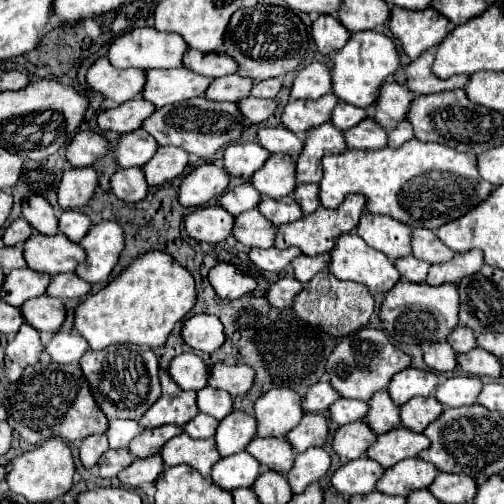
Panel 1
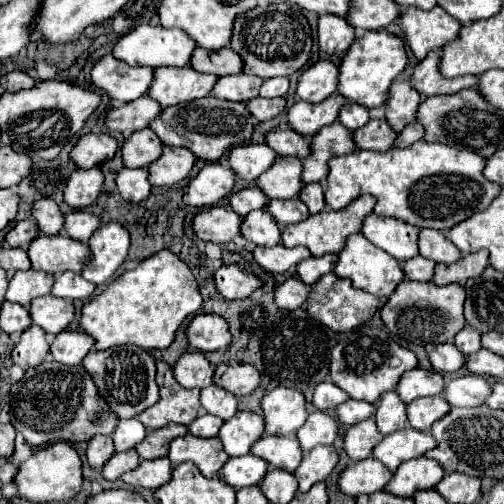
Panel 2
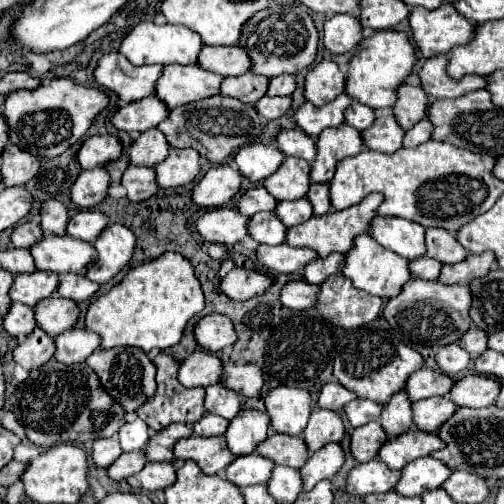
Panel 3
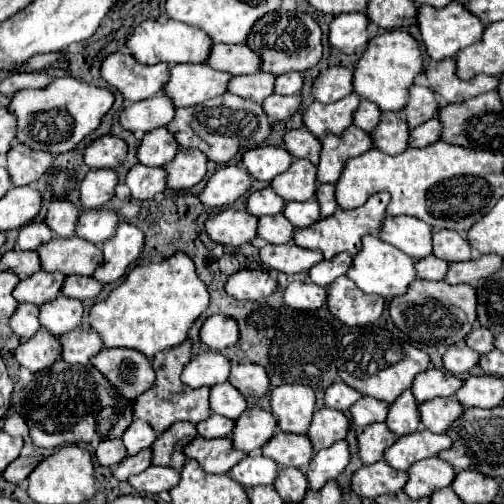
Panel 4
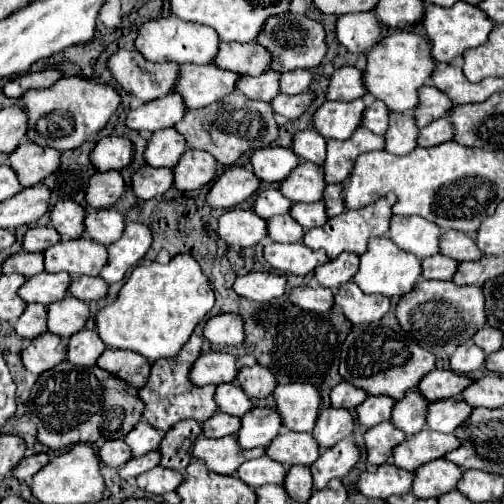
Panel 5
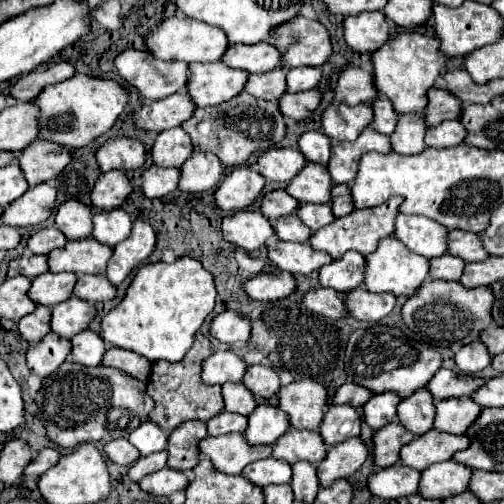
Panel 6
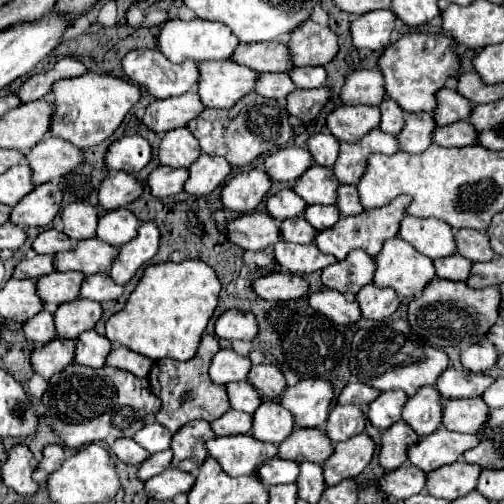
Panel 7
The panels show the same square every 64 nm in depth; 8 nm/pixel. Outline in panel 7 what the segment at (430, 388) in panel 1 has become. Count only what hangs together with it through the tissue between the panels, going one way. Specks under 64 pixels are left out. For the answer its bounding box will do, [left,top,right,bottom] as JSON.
[436,368,496,398]

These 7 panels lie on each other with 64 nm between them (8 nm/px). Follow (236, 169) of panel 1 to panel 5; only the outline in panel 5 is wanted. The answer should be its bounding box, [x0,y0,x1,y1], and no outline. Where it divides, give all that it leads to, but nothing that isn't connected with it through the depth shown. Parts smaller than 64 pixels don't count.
[250,148,298,182]

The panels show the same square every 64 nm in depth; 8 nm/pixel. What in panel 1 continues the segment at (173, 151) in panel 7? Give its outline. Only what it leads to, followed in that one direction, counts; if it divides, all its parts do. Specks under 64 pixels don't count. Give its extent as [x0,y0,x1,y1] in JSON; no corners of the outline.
[114,128,158,168]

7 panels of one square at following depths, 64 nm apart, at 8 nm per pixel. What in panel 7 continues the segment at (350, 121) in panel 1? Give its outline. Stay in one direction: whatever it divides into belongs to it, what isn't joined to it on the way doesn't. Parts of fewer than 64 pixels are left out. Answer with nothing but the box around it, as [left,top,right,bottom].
[380,98,404,134]

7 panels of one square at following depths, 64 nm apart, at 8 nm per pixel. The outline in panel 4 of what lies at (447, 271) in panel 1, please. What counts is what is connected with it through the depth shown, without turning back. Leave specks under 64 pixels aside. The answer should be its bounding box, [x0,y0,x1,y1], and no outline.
[446,254,502,284]

